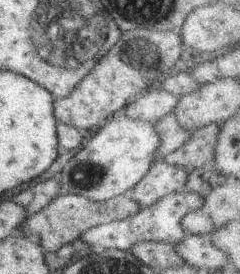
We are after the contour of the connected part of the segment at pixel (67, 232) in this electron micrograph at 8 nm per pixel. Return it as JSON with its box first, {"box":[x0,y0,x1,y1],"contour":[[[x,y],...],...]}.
{"box":[20,194,101,253],"contour":[[[75,194],[59,195],[42,208],[40,212],[27,215],[25,221],[21,223],[20,229],[25,234],[33,234],[40,237],[40,244],[45,253],[56,252],[63,245],[73,243],[82,233],[96,226],[91,225],[89,227],[89,219],[93,219],[95,207],[99,207],[101,204],[101,202],[94,202]]]}

